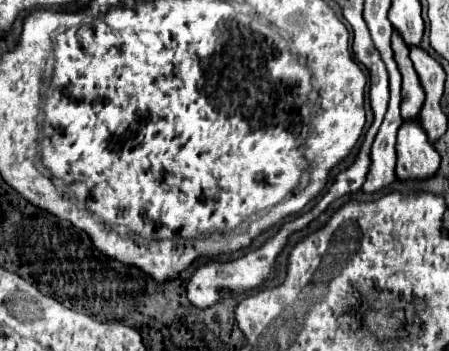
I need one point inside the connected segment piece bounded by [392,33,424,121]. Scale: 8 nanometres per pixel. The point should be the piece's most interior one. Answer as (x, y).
(412, 93)

